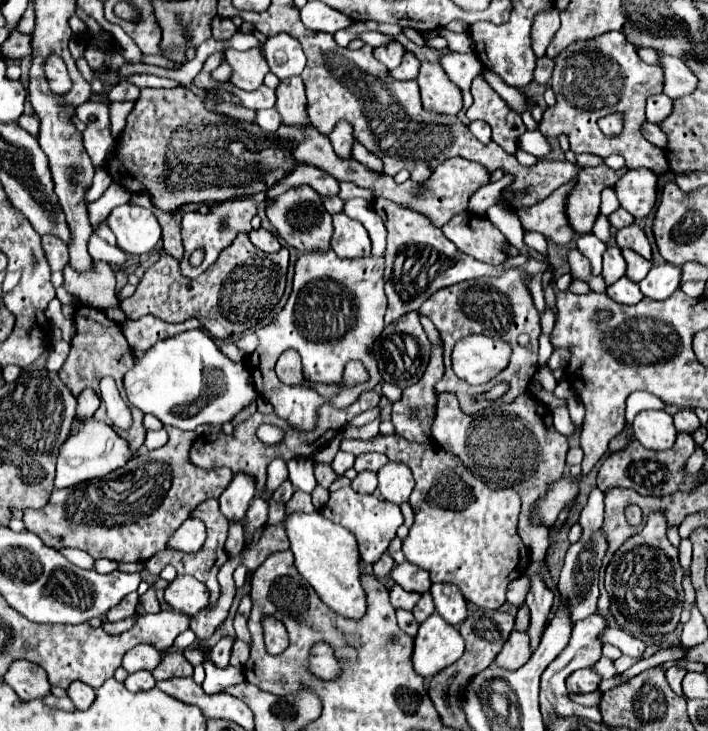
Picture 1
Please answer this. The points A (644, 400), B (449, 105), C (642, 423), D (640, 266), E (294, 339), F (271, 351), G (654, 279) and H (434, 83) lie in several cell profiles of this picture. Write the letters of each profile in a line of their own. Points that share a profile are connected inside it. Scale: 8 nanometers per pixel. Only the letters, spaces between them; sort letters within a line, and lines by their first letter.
A
B H
C
D
E F
G

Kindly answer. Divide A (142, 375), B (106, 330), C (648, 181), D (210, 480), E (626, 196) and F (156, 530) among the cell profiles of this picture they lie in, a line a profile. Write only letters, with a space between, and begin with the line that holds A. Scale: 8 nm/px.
A
B
C E
D F

